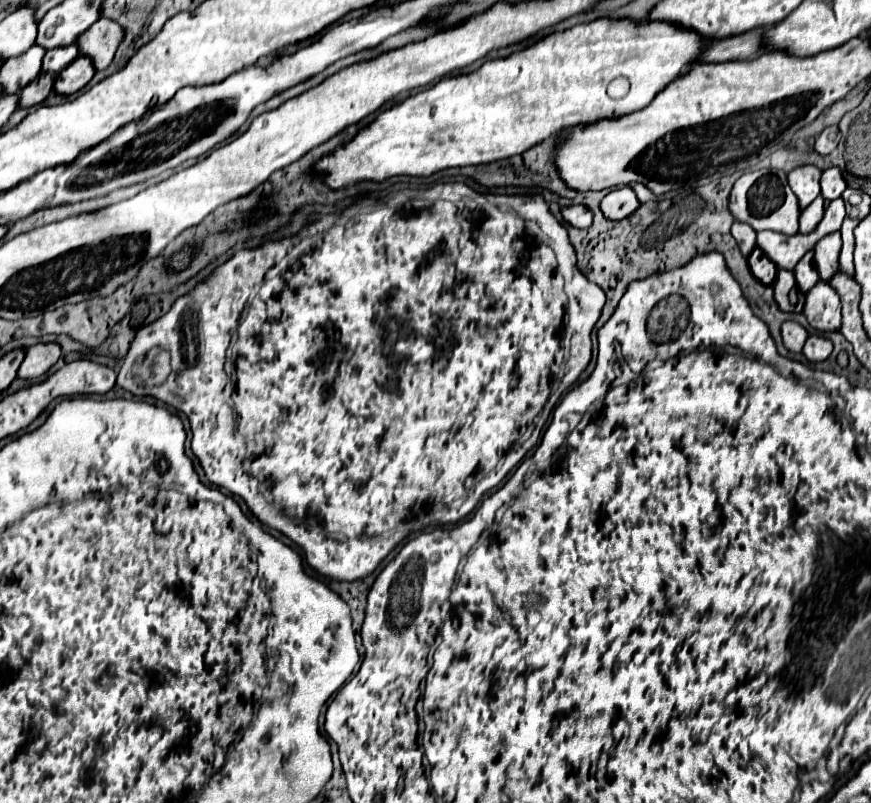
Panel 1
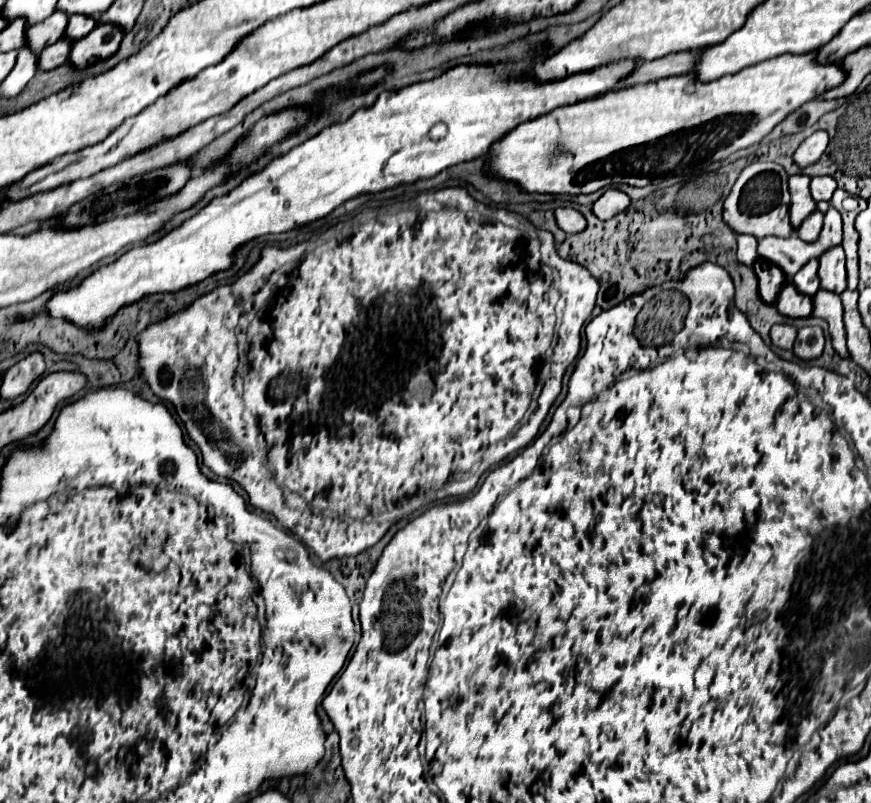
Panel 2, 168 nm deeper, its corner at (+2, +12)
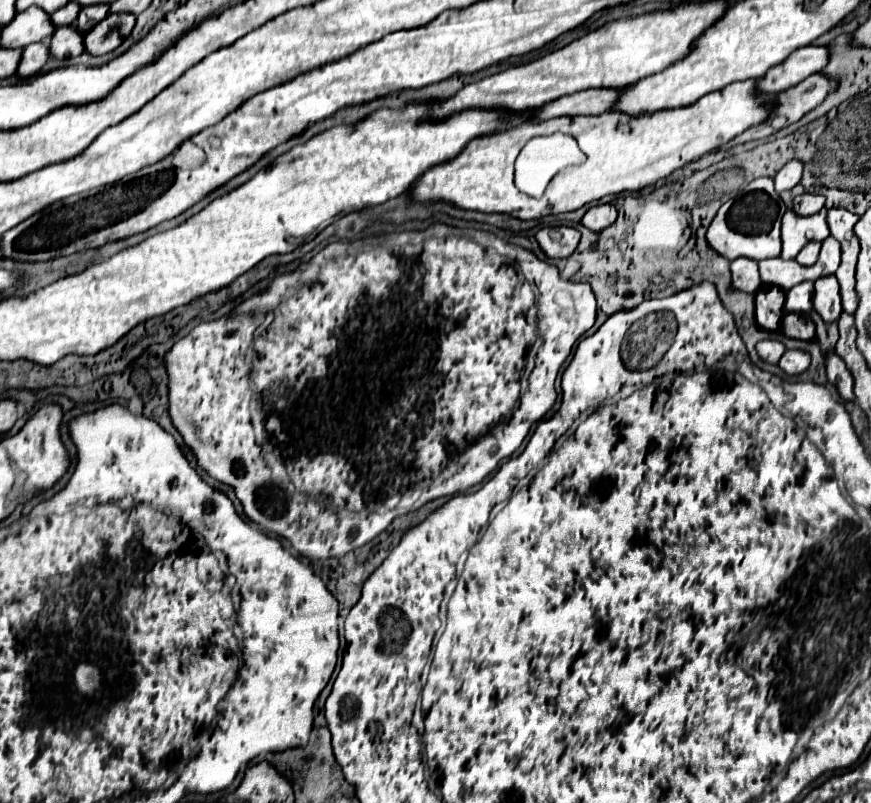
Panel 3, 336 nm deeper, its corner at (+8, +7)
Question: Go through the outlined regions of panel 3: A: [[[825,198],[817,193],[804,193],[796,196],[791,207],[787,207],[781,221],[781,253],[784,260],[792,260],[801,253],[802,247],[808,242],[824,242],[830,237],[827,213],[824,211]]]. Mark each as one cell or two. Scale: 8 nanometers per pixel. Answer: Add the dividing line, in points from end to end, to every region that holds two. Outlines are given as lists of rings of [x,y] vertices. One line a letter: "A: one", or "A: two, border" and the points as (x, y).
A: two, border (791, 206), (795, 213), (802, 216), (824, 211)

